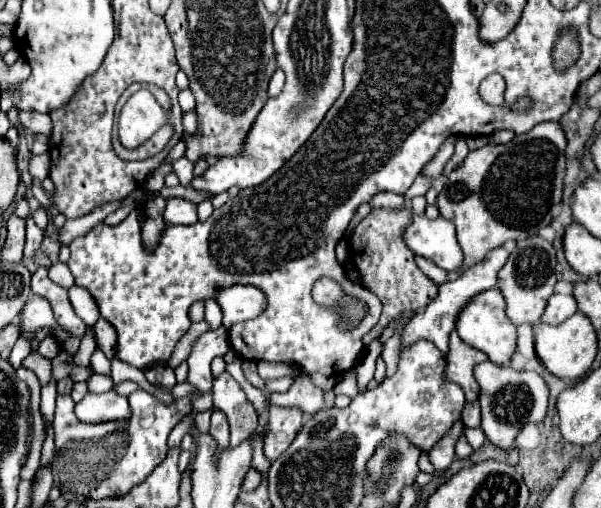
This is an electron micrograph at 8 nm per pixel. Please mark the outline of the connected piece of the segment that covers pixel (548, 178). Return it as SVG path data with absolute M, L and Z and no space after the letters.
M541 122L533 130L515 136L507 144L487 144L481 150L473 150L463 160L459 170L453 170L443 190L437 196L437 208L443 218L453 220L457 226L457 240L465 254L463 270L477 264L485 254L507 240L521 240L535 234L543 220L551 220L551 206L561 202L563 176L565 176L565 134L557 122Z

